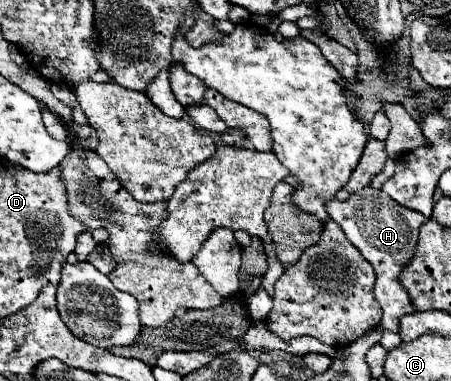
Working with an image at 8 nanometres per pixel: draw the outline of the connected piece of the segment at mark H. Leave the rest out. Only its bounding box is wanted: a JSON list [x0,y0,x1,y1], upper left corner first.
[324,186,426,332]

